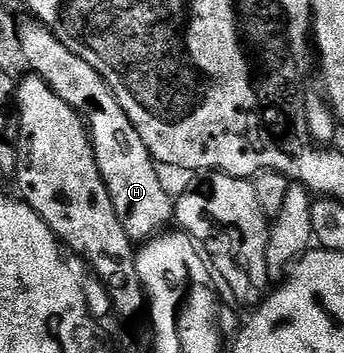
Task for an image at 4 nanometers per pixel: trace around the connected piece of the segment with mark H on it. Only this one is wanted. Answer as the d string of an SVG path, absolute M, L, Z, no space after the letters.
M27 20L20 26L20 54L28 61L31 73L41 78L59 98L66 100L70 108L80 113L86 120L88 137L92 140L94 156L98 164L98 172L102 172L102 180L106 184L106 192L110 192L110 204L114 204L114 212L118 216L118 224L126 232L133 243L143 244L160 234L173 221L173 195L168 195L164 182L160 179L158 163L152 157L150 148L146 148L146 140L138 136L138 128L130 124L130 116L118 104L114 92L104 78L86 60L74 56L66 44L62 44L51 30L47 30L40 22Z

